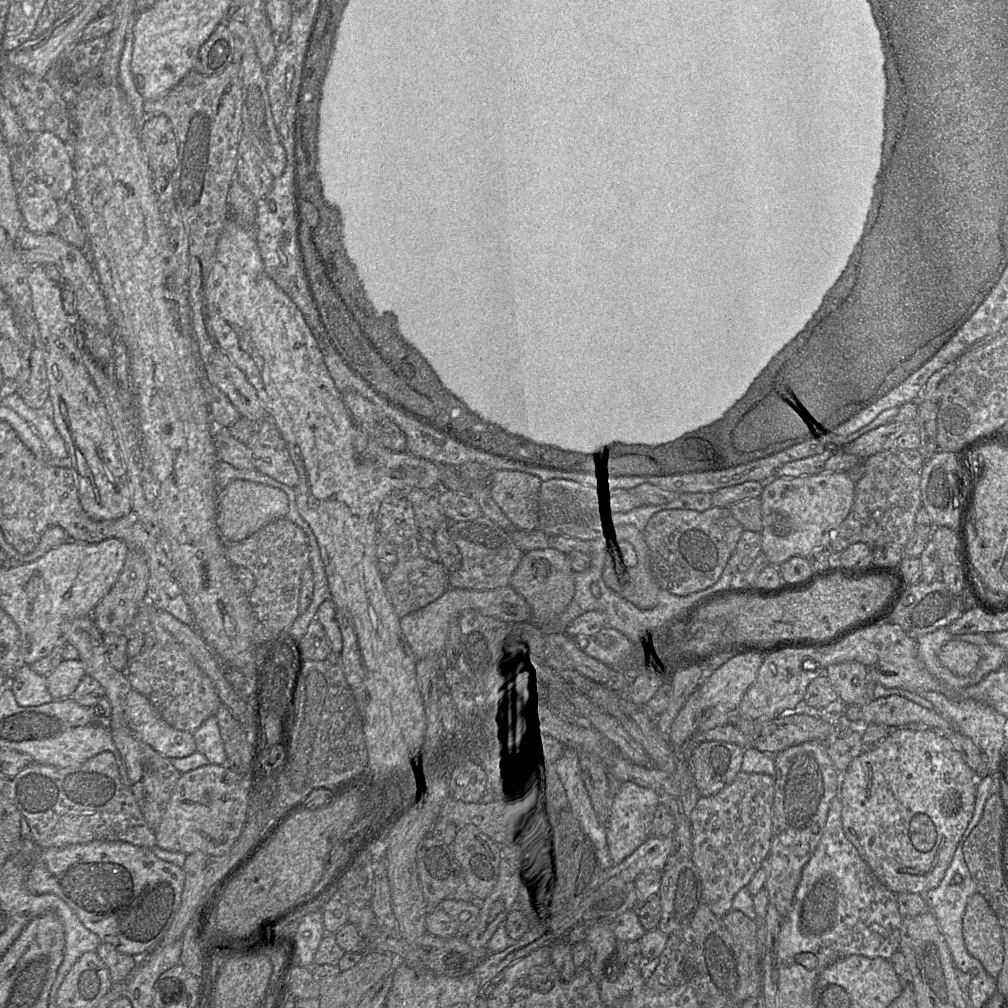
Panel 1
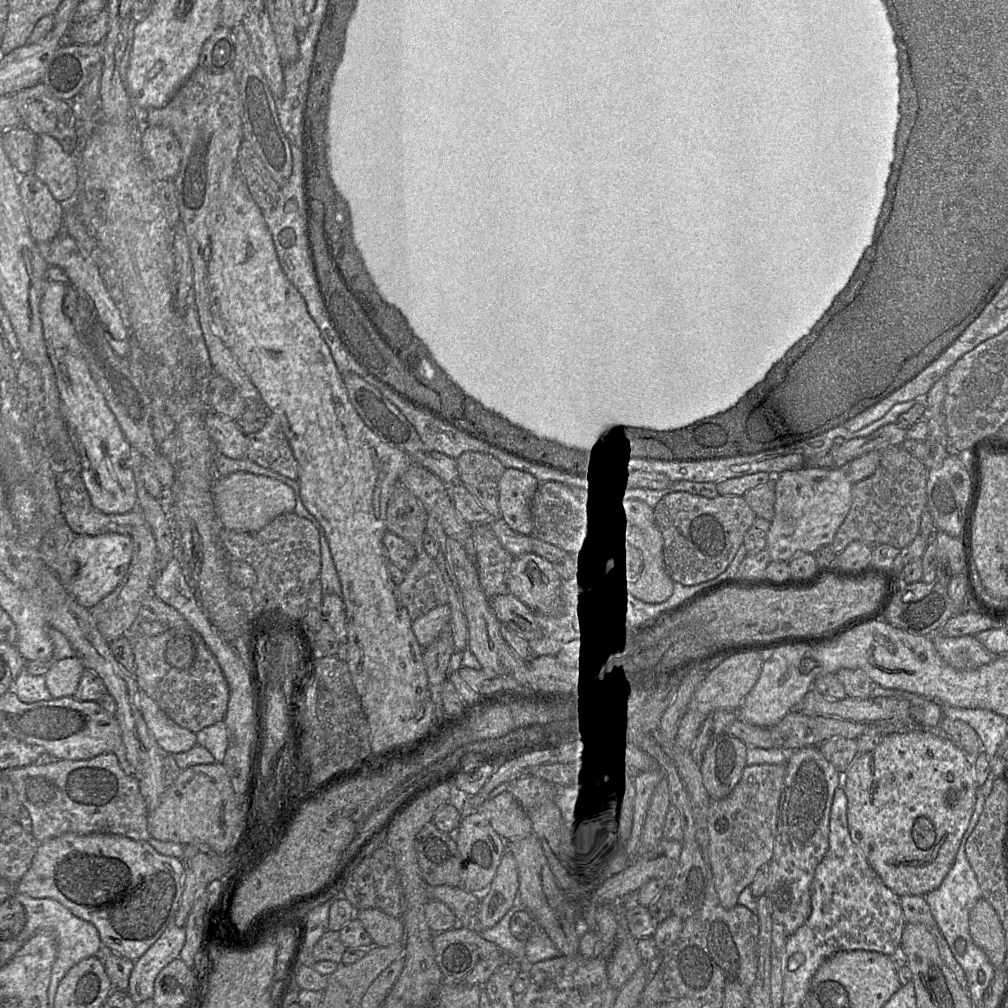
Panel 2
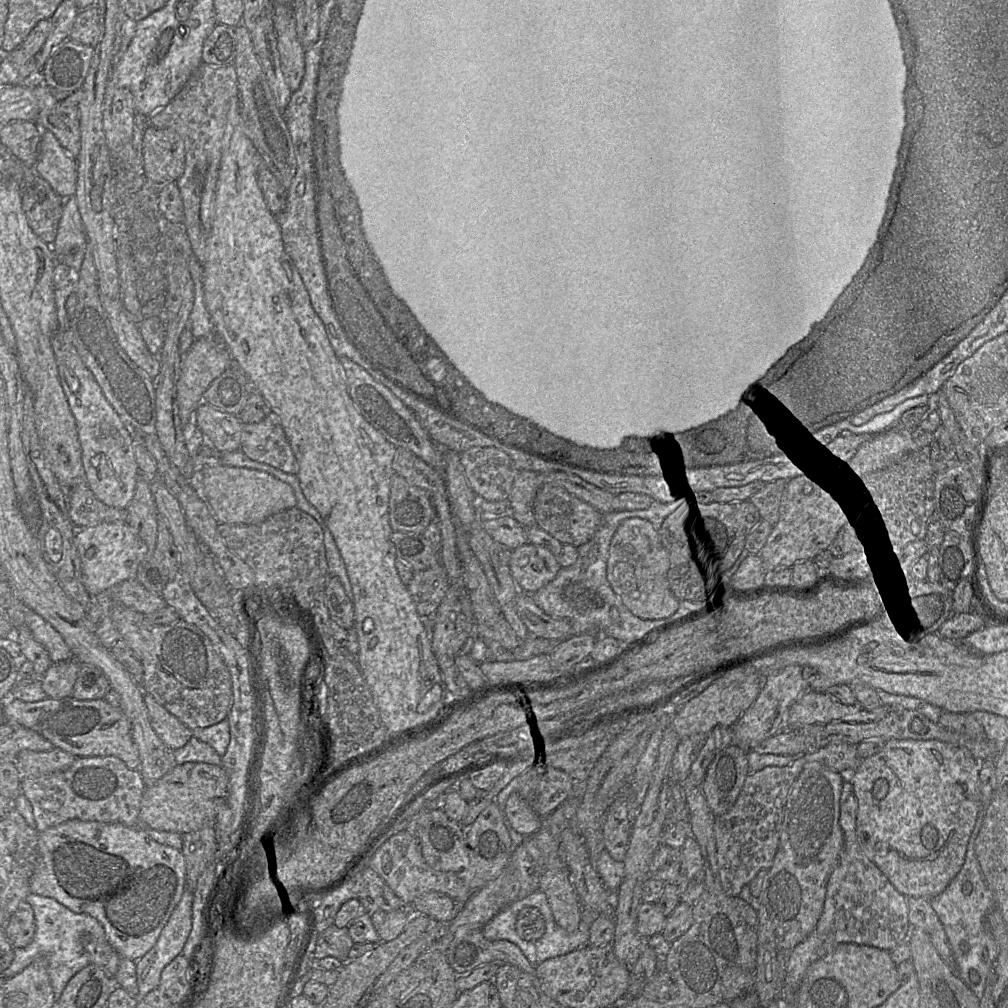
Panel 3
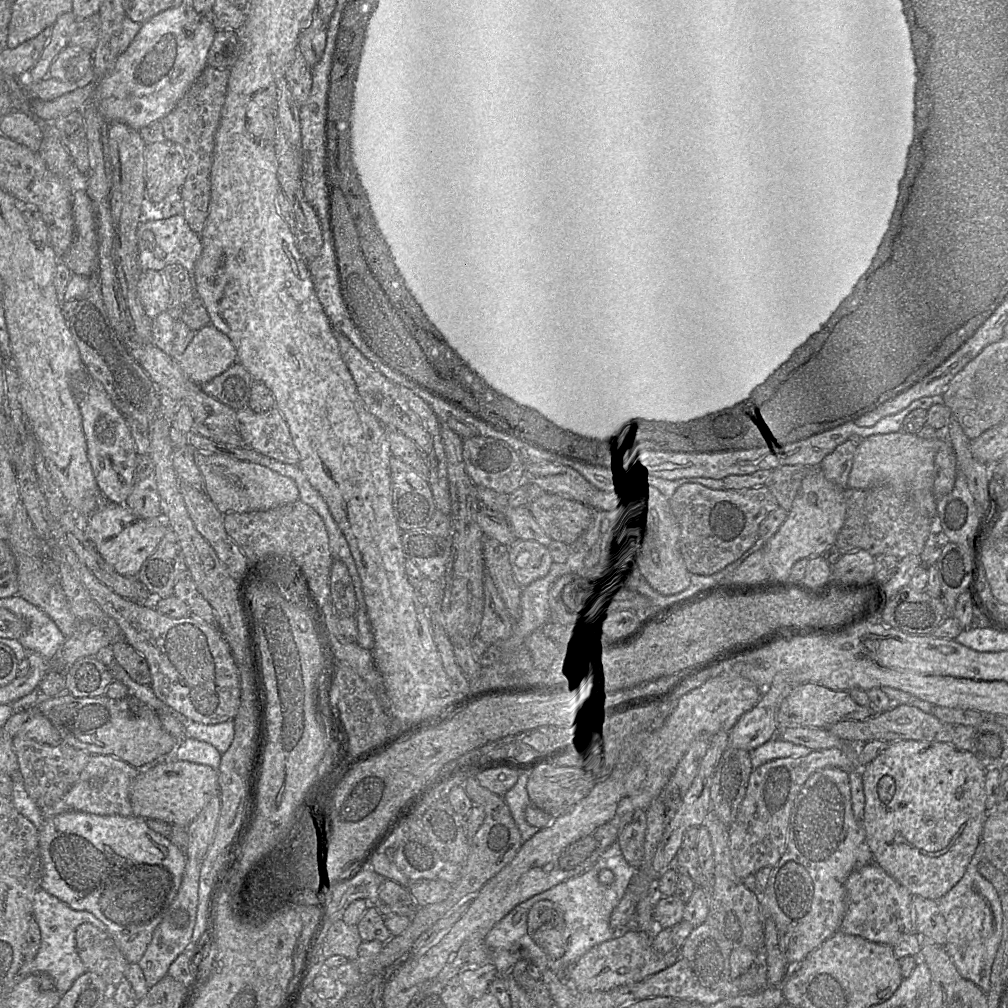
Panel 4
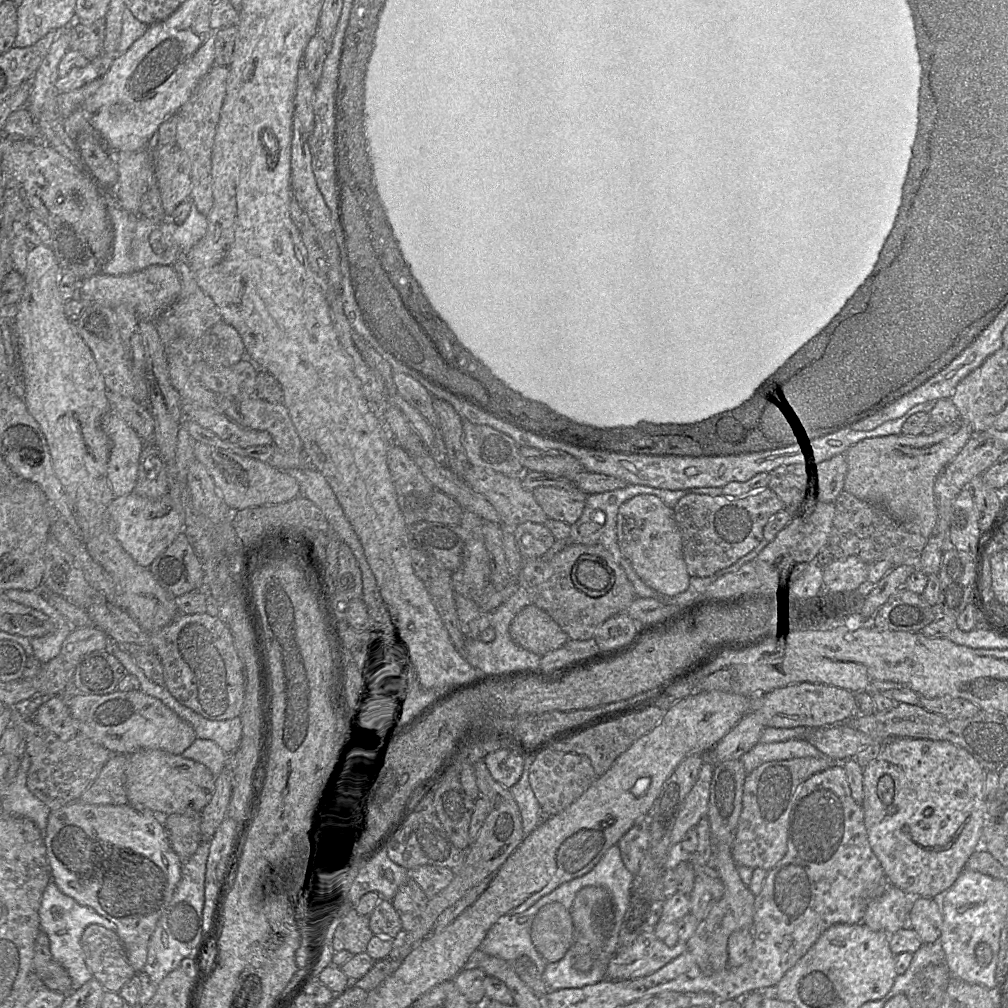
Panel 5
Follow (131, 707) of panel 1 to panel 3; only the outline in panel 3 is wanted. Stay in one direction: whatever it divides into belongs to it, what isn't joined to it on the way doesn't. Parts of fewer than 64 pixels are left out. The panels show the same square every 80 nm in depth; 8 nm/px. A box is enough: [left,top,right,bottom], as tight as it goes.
[144,694,192,749]

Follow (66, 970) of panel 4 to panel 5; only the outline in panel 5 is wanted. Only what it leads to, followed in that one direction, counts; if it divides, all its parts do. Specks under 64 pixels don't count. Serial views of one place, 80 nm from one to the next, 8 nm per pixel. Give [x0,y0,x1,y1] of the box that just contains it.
[39,881,115,991]

